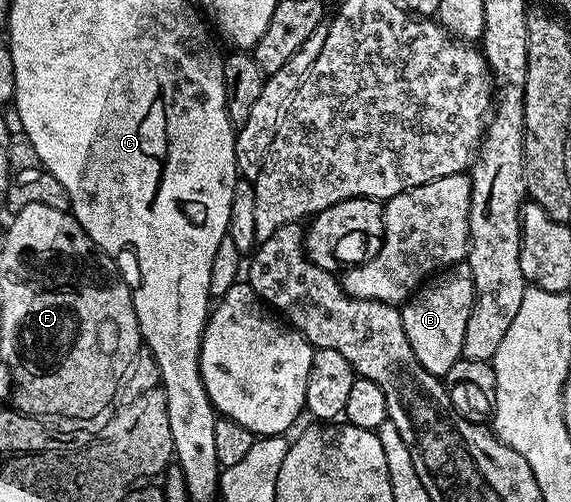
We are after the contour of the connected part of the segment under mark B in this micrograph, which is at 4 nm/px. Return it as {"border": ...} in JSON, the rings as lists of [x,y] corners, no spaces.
{"border":[[[464,261],[440,271],[436,280],[422,285],[421,289],[400,307],[403,332],[407,332],[407,340],[411,340],[415,356],[419,364],[427,368],[427,372],[445,376],[453,365],[461,361],[463,335],[467,332],[473,295],[473,273],[468,261]]]}

